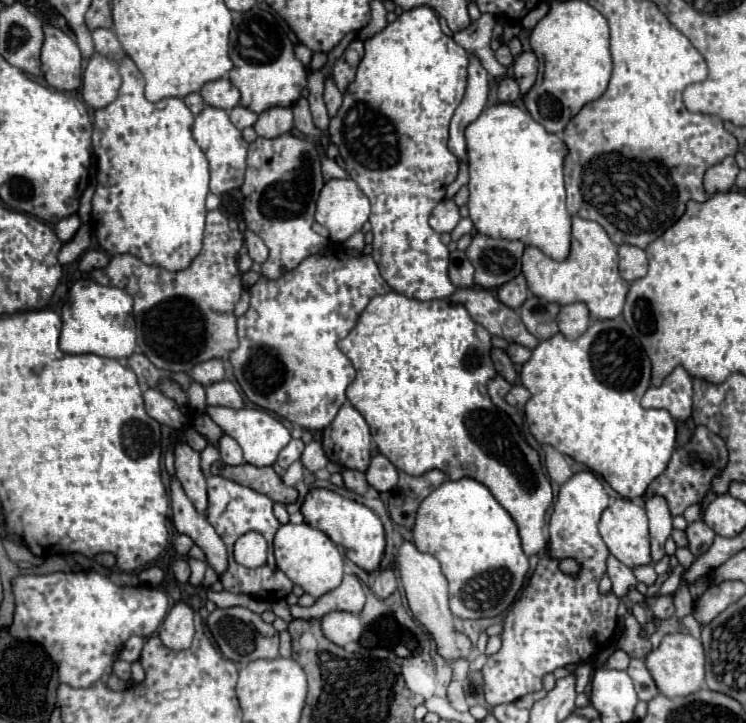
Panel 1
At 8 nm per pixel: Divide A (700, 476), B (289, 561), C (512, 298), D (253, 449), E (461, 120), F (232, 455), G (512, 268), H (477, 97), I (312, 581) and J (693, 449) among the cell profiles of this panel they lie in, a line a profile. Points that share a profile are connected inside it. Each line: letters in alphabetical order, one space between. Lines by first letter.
A J
B I
C
D
E H
F
G

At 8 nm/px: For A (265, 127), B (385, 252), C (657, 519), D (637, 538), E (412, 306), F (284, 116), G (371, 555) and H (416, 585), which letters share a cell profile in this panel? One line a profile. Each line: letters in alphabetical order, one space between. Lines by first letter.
A F
B
C
D
E
G
H

